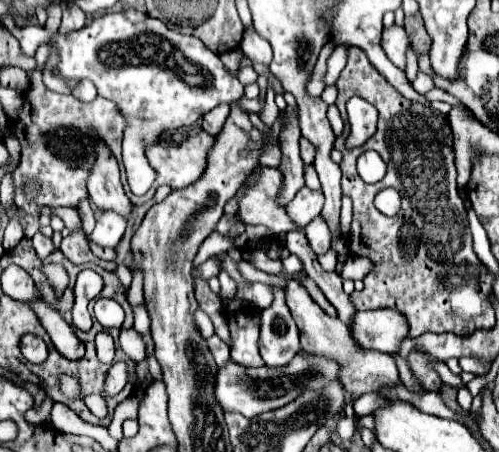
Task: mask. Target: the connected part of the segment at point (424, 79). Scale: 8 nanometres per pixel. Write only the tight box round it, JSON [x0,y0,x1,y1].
[412,69,434,93]

